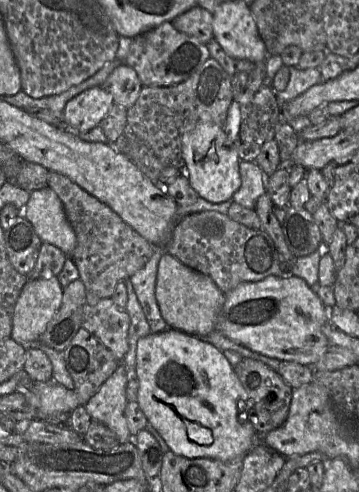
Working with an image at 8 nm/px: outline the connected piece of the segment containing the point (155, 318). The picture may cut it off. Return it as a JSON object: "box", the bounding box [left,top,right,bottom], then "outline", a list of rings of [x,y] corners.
{"box":[128,246,168,333],"outline":[[[154,246],[151,258],[128,279],[137,295],[152,333],[160,333],[168,328],[155,296],[158,263],[163,254],[164,250],[161,246]]]}

